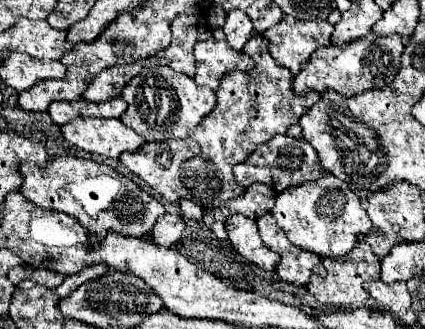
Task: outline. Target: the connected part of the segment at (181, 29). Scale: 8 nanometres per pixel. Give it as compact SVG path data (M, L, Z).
M179 16L171 24L171 30L173 30L171 46L139 61L139 63L148 68L155 68L159 64L165 64L165 66L171 66L175 72L183 72L183 74L193 78L195 76L193 46L199 40L213 38L211 30L207 28L207 24L201 16Z

